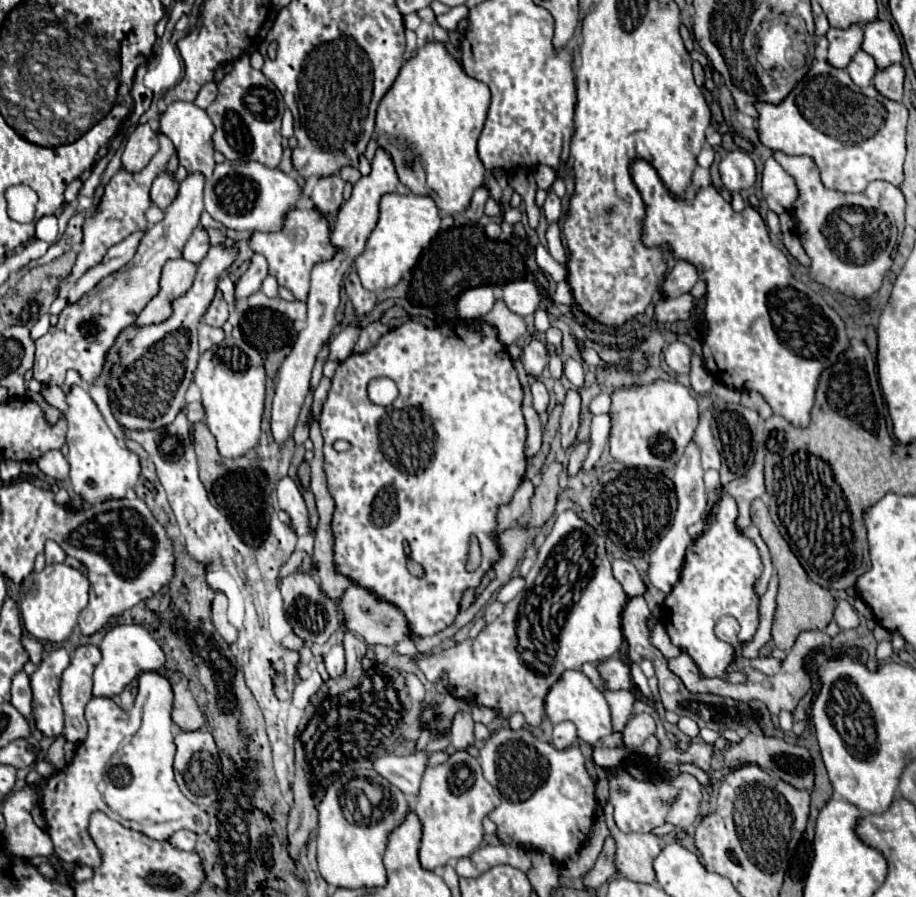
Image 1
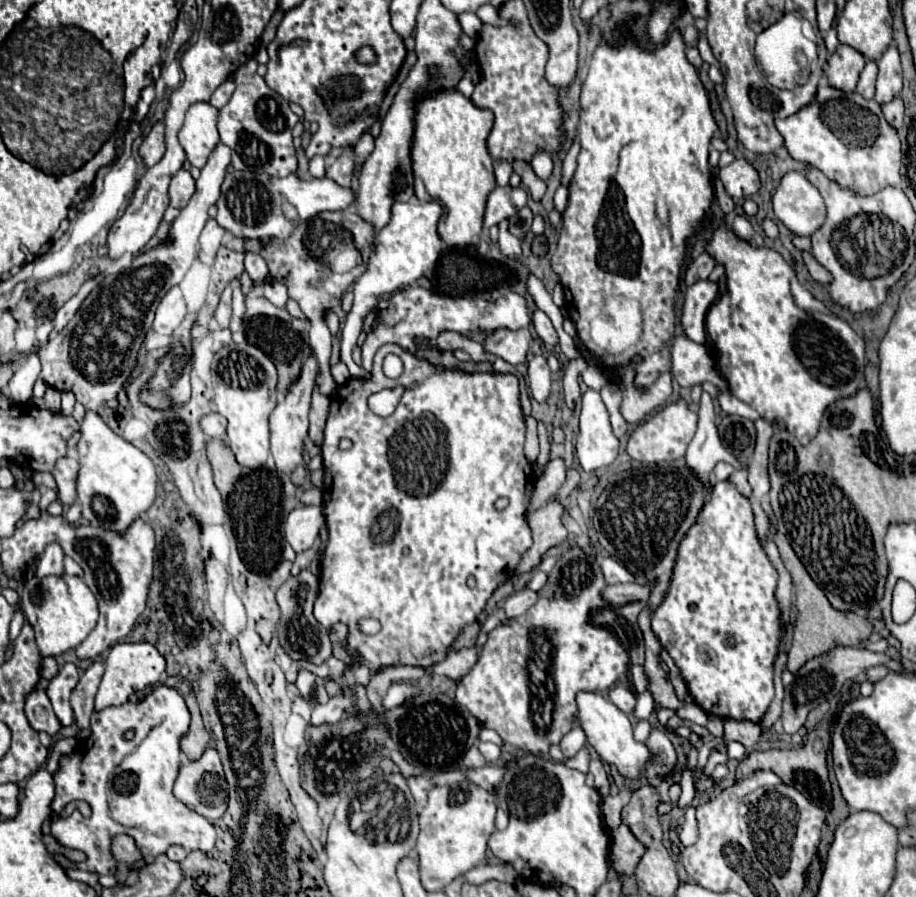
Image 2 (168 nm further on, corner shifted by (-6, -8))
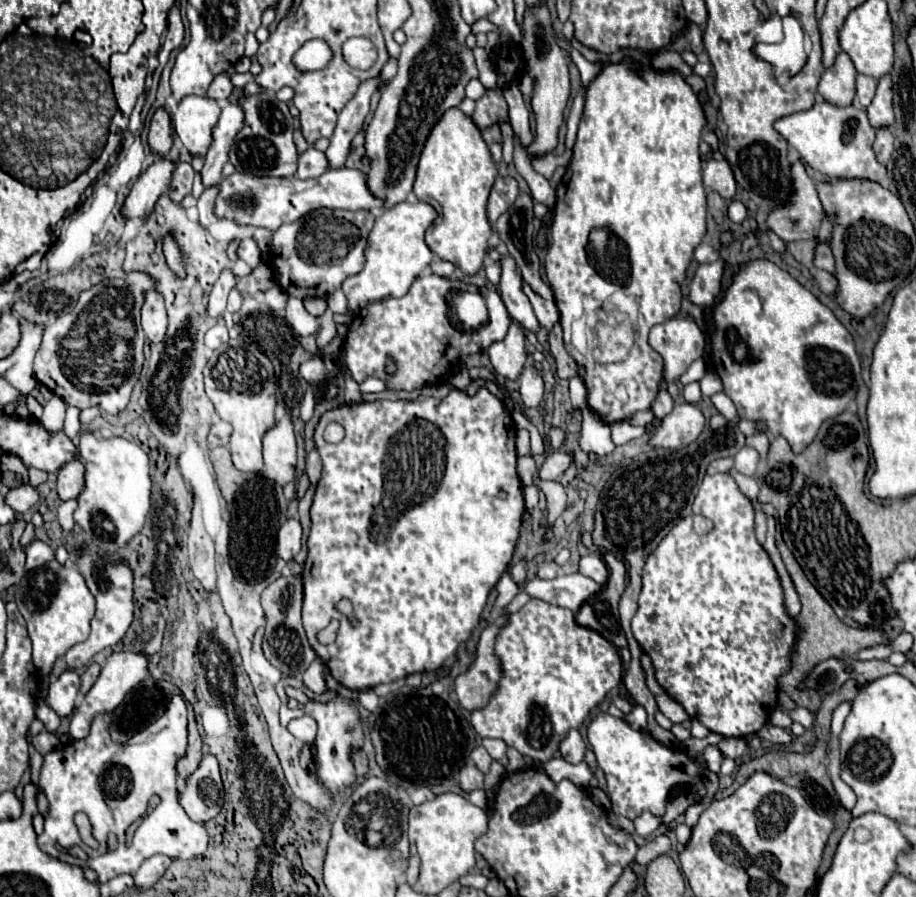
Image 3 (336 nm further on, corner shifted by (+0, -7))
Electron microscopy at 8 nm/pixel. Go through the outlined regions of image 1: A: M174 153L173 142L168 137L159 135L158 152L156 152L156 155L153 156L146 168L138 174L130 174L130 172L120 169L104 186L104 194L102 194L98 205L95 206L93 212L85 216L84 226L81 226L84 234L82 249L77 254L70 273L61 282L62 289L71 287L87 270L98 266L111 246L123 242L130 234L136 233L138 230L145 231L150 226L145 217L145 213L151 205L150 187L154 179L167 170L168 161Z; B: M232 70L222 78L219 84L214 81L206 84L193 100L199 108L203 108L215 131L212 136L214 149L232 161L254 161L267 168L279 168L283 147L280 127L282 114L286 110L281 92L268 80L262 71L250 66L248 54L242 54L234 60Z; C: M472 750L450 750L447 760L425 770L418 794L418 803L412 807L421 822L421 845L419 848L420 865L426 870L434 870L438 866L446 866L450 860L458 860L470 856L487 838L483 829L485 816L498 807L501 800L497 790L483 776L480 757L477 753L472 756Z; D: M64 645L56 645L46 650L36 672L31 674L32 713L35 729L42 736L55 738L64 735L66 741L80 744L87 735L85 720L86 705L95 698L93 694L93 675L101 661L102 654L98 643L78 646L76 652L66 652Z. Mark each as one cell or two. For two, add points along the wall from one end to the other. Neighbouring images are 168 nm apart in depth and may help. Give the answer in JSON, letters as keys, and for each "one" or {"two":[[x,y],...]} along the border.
{"A":"one","B":{"two":[[217,84],[215,97],[206,110]]},"C":"one","D":{"two":[[72,652],[70,661],[60,676],[58,691],[63,715],[63,734]]}}

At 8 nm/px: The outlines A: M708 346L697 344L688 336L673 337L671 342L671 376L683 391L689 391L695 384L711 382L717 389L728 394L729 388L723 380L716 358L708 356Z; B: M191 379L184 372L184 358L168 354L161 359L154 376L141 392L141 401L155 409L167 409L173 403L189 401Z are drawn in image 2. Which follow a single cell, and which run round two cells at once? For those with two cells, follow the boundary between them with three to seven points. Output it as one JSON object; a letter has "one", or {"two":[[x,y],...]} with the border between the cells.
{"A":"one","B":"one"}

